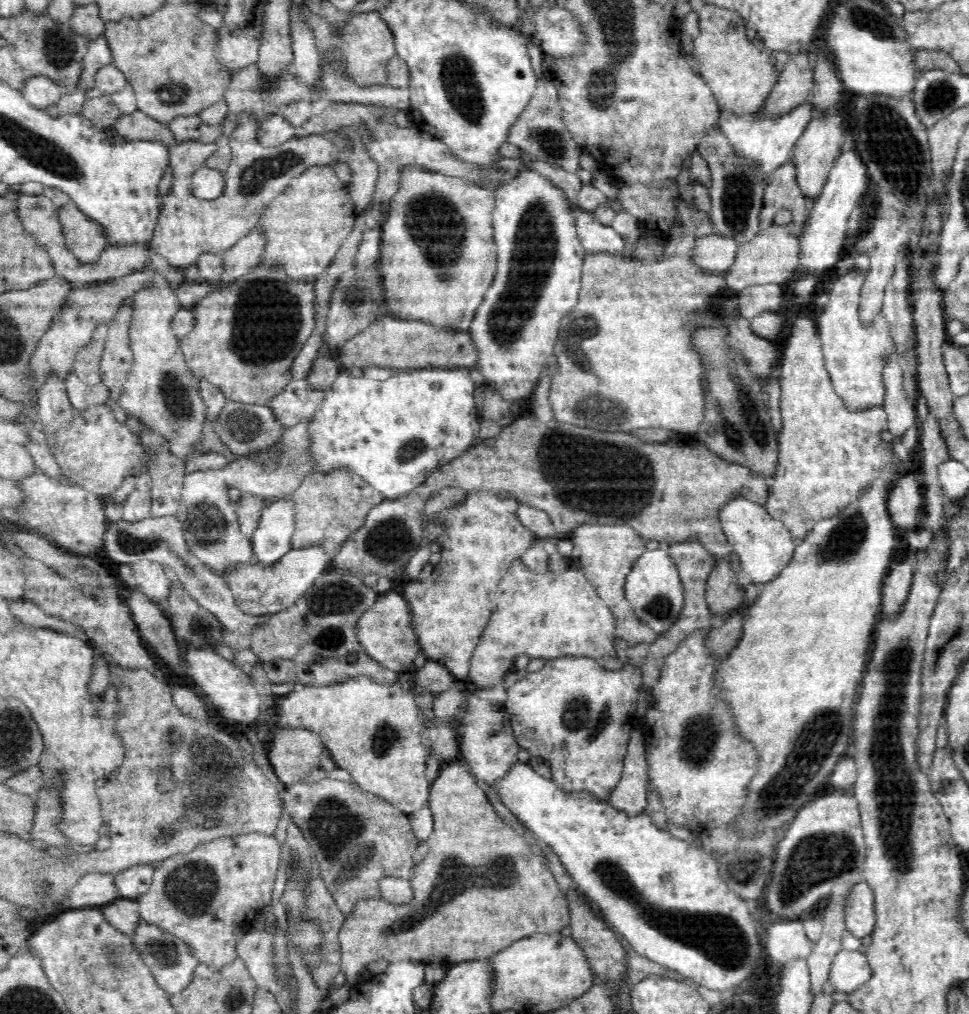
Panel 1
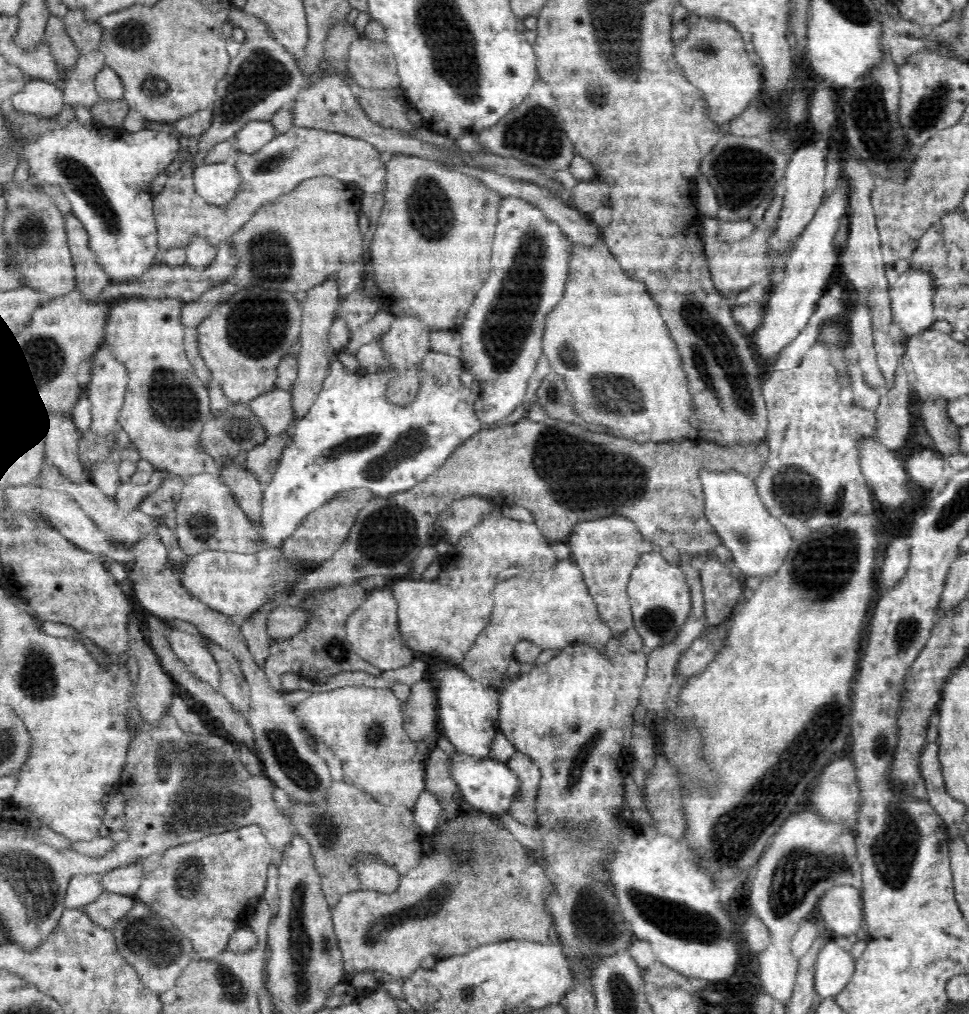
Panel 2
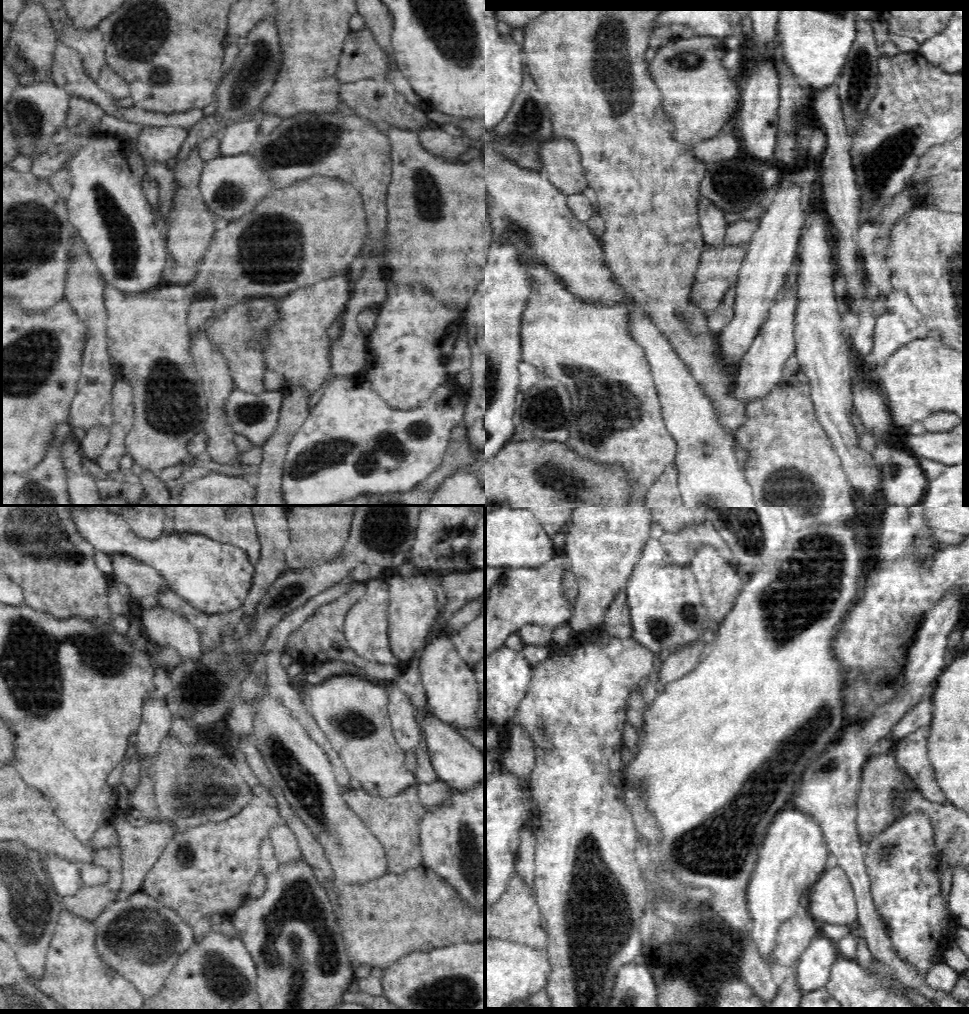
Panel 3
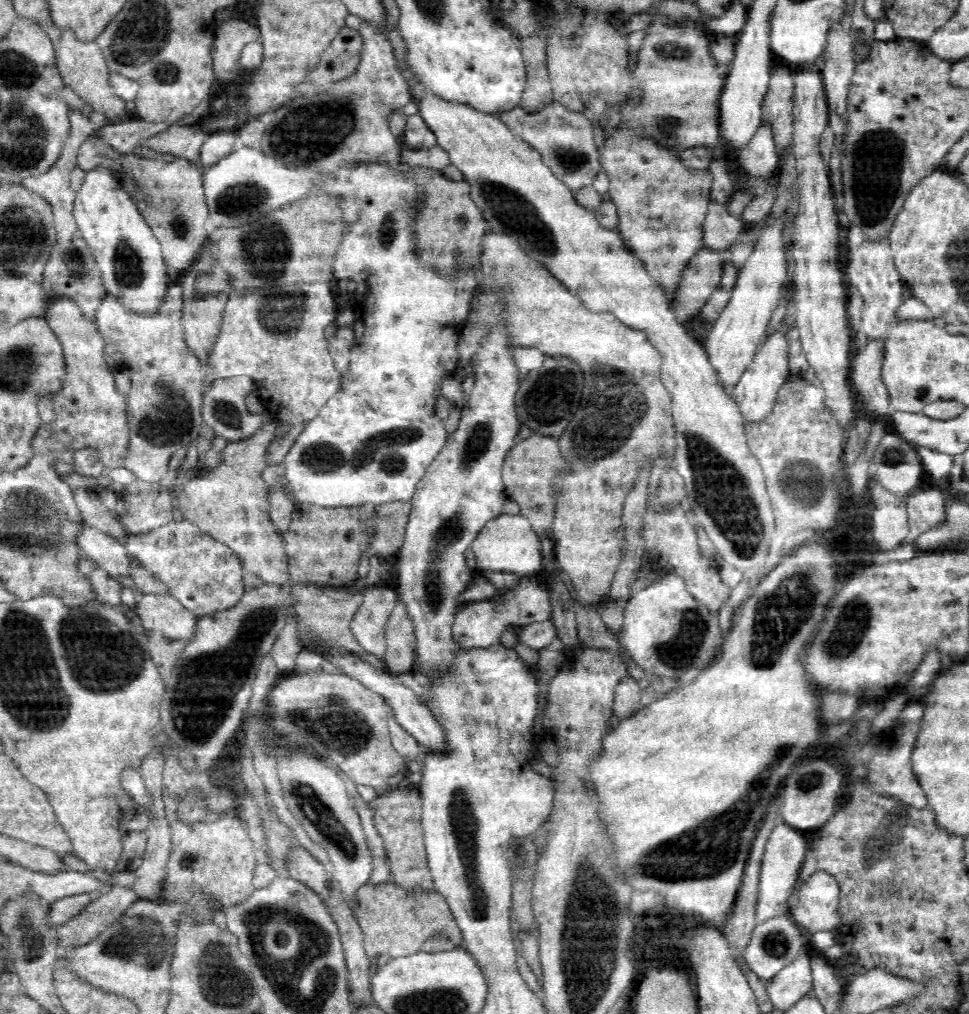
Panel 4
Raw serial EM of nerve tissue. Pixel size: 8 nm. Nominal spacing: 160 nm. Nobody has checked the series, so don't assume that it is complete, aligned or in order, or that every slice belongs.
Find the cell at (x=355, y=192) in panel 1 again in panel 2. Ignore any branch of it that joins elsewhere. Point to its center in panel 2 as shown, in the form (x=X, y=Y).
(x=182, y=215)

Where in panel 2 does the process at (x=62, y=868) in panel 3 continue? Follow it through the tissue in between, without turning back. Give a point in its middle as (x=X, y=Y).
(x=84, y=890)

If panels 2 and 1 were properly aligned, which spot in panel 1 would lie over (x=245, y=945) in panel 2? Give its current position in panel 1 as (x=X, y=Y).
(x=245, y=945)

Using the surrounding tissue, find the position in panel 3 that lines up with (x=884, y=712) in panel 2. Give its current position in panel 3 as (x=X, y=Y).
(x=886, y=704)

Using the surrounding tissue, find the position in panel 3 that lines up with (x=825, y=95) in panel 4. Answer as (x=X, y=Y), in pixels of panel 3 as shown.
(x=817, y=106)

